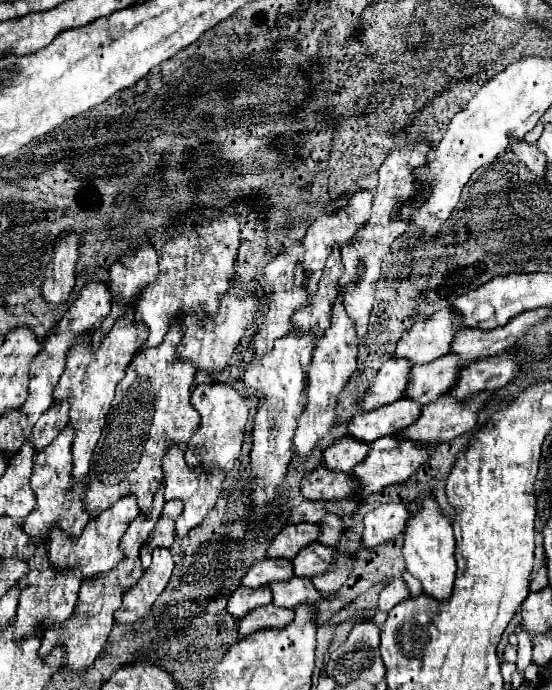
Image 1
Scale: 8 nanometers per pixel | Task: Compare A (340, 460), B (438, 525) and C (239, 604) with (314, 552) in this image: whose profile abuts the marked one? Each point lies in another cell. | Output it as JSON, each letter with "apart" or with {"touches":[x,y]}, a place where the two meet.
{"A":"apart","B":"apart","C":"apart"}

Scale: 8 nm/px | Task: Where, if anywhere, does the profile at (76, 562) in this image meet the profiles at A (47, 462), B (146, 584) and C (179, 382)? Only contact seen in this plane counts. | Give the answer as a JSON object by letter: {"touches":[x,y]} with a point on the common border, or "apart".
{"A":{"touches":[66,531]},"B":"apart","C":{"touches":[116,501]}}

